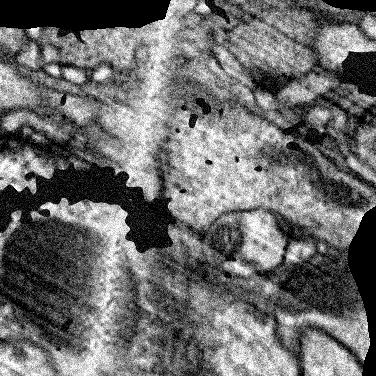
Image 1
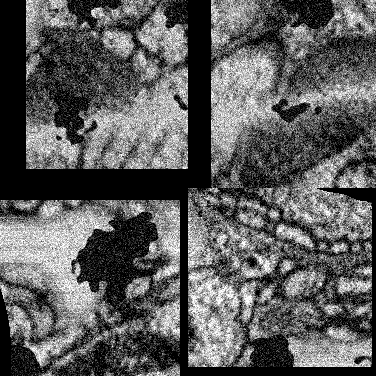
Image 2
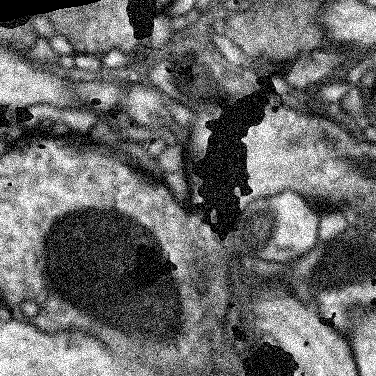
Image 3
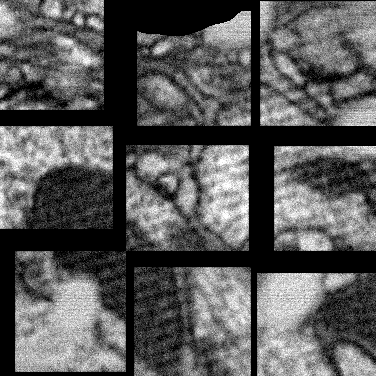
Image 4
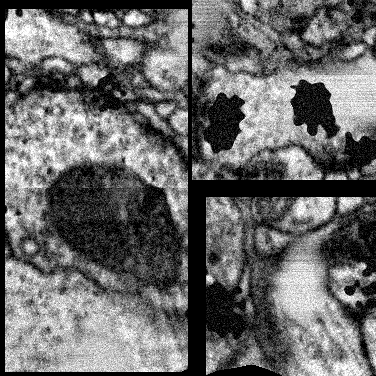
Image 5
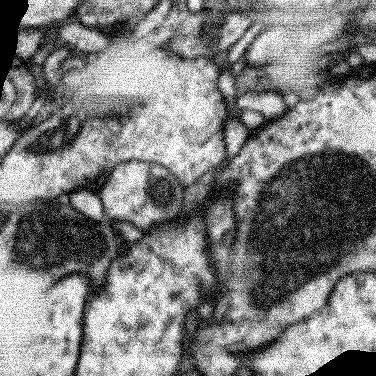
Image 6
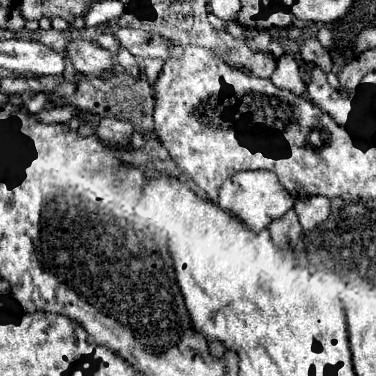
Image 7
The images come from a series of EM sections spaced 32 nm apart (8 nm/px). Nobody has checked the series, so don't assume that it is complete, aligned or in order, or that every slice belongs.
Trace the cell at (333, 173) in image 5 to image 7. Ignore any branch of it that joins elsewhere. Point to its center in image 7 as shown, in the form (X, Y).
(312, 213)

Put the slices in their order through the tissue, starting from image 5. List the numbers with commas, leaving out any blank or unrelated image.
5, 3, 1, 6, 4, 2, 7

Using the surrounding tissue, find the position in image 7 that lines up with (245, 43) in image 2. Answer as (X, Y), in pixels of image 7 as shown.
(181, 190)

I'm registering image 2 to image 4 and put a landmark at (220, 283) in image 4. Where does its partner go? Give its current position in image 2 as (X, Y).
(234, 95)

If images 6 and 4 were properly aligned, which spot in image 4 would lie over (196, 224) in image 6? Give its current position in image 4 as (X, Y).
(232, 283)

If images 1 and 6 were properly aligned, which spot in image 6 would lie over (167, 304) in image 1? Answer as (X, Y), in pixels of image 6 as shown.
(217, 255)

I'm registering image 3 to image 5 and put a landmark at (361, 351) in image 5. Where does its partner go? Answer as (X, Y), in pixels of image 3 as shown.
(355, 374)

